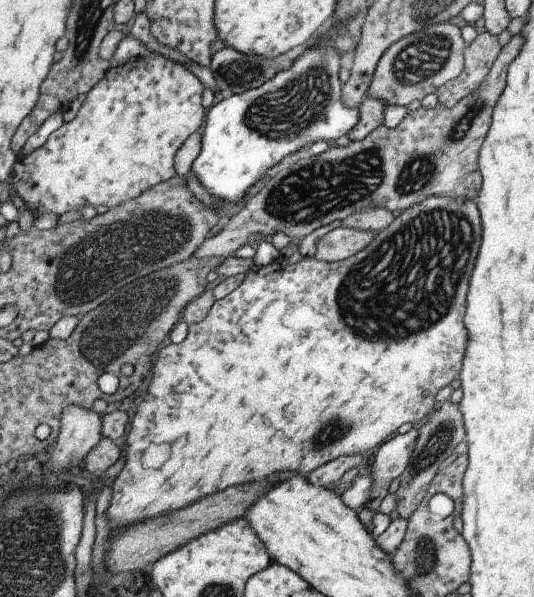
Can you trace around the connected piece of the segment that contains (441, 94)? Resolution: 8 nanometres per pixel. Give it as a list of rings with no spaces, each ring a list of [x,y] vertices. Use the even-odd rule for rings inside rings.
[[[479,30],[475,39],[466,44],[463,51],[461,73],[453,80],[443,83],[434,92],[438,105],[453,107],[457,101],[469,96],[469,93],[474,93],[489,73],[499,51],[501,49],[497,37]]]

